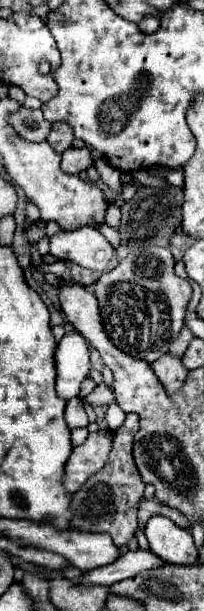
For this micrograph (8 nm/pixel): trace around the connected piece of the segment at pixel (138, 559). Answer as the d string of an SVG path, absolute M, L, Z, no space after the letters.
M135 550L135 552L127 552L123 554L121 558L117 558L117 562L111 562L107 566L101 566L101 568L95 568L95 570L89 570L85 572L77 584L81 586L111 586L113 582L119 582L123 578L129 578L129 576L135 576L143 570L149 570L149 568L157 568L157 566L163 566L165 562L161 562L155 554L151 554L149 550Z

